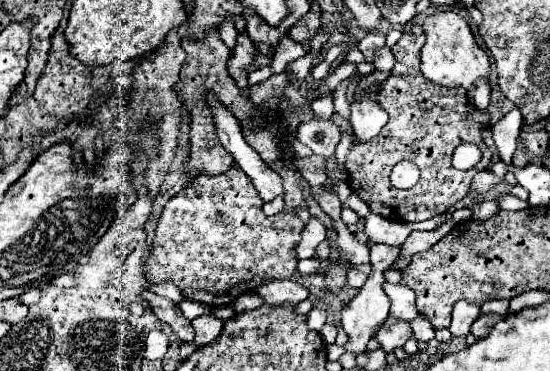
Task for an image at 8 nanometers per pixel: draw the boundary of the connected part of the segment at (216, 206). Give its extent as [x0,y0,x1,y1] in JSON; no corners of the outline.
[142,164,304,308]

